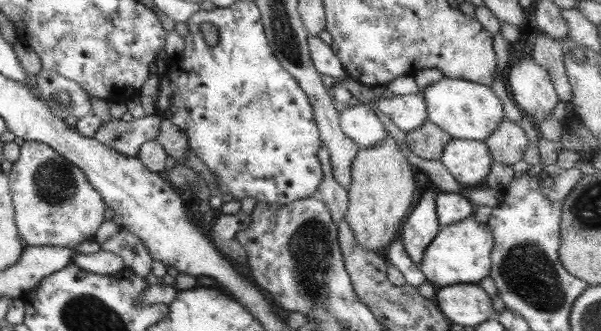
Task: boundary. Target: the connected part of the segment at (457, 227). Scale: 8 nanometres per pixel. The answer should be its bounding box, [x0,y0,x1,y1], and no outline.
[419,217,494,288]

